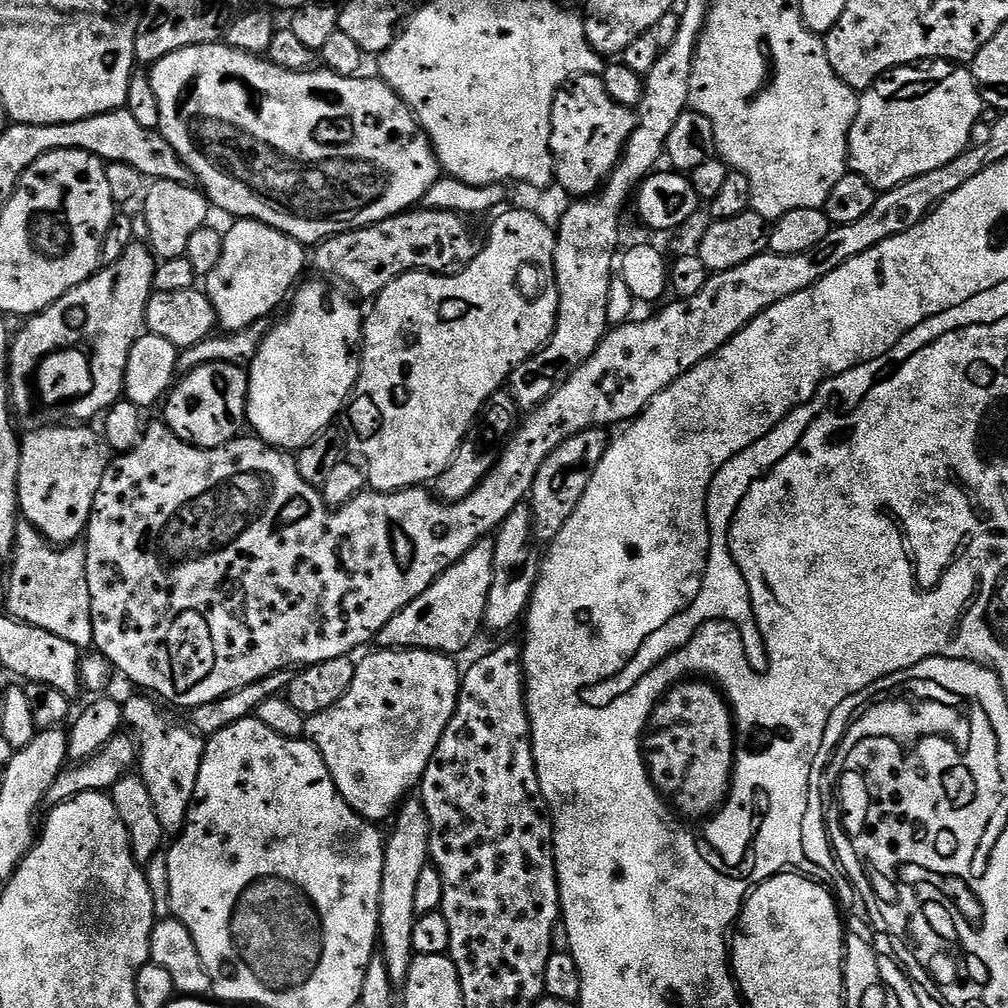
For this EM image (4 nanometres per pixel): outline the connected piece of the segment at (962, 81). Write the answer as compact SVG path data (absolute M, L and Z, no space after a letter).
M936 62L929 68L932 69L921 74L909 96L883 96L877 90L865 91L860 96L858 114L848 135L848 166L877 190L896 188L910 178L918 178L918 174L954 162L972 144L974 126L981 123L980 111L985 111L986 105L971 71L952 62Z

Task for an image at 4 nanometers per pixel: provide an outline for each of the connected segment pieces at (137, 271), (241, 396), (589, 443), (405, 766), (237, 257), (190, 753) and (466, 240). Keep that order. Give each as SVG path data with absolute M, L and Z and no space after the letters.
M134 242L126 250L126 254L122 254L122 258L118 258L118 262L103 265L90 279L79 284L74 290L70 290L58 302L51 304L45 312L38 312L35 316L31 317L25 323L28 325L25 326L24 332L18 333L17 336L15 333L8 354L8 391L10 393L10 407L15 419L21 425L23 425L22 423L28 424L24 426L34 429L47 428L49 426L64 426L69 422L92 422L95 416L97 418L103 417L108 409L124 396L126 362L130 358L130 350L134 346L134 342L139 340L145 331L144 319L146 318L146 306L154 291L152 283L154 282L157 263L158 261L152 255L152 250L148 247L147 243Z
M239 364L198 366L169 391L163 408L163 423L185 444L193 444L195 448L220 448L237 439L245 431L248 414L248 373Z
M591 428L574 434L574 438L566 438L546 462L538 470L534 478L534 486L530 493L532 509L532 535L537 541L550 542L570 522L570 514L574 514L578 502L582 502L582 494L586 494L586 486L590 486L590 478L602 462L610 443L609 433L603 428Z
M385 648L375 651L370 653L369 656L359 657L354 682L350 682L350 690L346 690L346 694L342 694L342 698L338 698L338 702L334 702L334 706L330 706L330 710L322 710L318 714L305 719L304 736L322 754L322 758L330 770L330 778L334 778L334 786L338 790L338 794L342 794L345 802L364 819L381 822L380 820L386 819L388 815L389 819L399 809L411 793L408 791L411 788L413 791L419 785L420 779L426 774L426 766L430 766L430 758L450 722L450 718L456 713L456 700L460 696L462 672L459 667L456 669L456 664L452 661L455 659L442 652L428 652L425 648Z
M237 219L233 224L236 225L224 232L222 258L218 258L218 266L214 266L214 270L210 270L206 278L206 284L208 284L206 291L216 311L217 325L225 333L240 332L268 318L264 316L270 315L284 299L284 303L289 299L290 293L301 279L299 276L304 272L304 264L306 268L305 245L299 244L294 238L266 226L260 220Z
M144 694L136 695L140 696L133 700L125 699L122 707L124 724L133 728L131 731L138 745L138 775L146 782L146 790L150 790L150 802L154 802L154 811L158 814L158 822L162 822L162 830L166 834L178 834L188 820L206 740L187 723L184 725L171 720L155 699Z
M421 207L419 210L409 210L406 212L400 212L396 216L391 216L390 218L386 218L382 222L378 222L377 224L371 224L370 226L366 226L365 228L356 228L352 232L343 232L342 234L338 234L337 236L332 236L328 240L324 240L322 243L315 245L313 254L310 256L310 264L317 268L319 275L324 278L333 278L332 276L337 276L339 283L341 285L347 286L357 297L360 296L368 296L367 298L375 298L380 295L380 291L384 289L390 282L394 282L397 280L399 276L404 276L408 272L435 272L437 274L455 274L460 271L461 268L465 268L468 264L471 264L474 257L479 254L481 245L476 244L476 240L472 237L472 232L468 229L469 221L458 215L456 212L439 212L438 210L434 210L433 208Z

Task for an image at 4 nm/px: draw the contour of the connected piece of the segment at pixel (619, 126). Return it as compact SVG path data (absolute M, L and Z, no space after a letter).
M599 75L573 76L560 87L552 103L552 137L550 148L556 169L555 183L561 184L572 198L587 198L600 191L612 169L620 162L632 131L636 129L636 112L620 105L610 96Z

